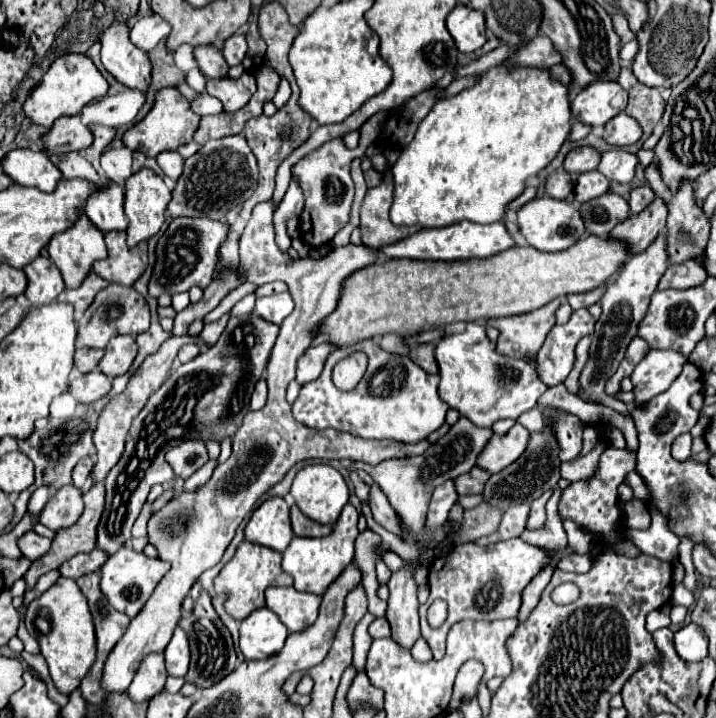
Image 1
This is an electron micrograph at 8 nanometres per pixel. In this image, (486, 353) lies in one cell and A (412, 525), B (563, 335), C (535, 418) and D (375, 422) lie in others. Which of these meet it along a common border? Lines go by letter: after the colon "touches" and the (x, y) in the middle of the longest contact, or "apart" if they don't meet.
A: touches (474, 423)
B: touches (538, 372)
C: touches (524, 412)
D: touches (438, 393)

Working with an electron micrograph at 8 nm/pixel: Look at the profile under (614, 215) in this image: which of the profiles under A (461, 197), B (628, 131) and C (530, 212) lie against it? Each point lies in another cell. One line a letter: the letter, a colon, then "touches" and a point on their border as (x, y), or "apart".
A: apart
B: apart
C: touches (584, 221)

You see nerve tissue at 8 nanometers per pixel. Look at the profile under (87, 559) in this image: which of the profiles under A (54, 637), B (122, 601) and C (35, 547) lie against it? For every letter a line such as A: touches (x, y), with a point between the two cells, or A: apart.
A: touches (68, 577)
B: touches (104, 563)
C: apart

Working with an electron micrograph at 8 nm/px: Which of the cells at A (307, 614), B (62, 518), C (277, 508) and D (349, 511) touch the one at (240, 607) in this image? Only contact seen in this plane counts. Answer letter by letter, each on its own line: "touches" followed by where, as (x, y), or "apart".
A: touches (273, 586)
B: apart
C: touches (263, 546)
D: touches (286, 572)

